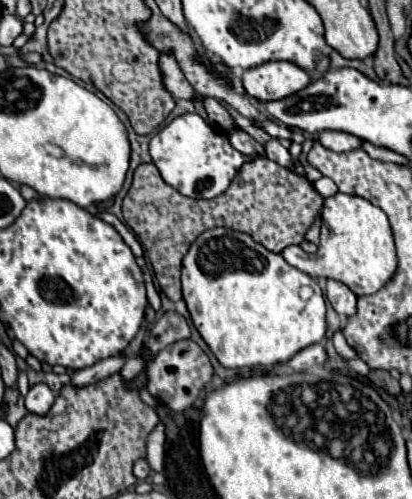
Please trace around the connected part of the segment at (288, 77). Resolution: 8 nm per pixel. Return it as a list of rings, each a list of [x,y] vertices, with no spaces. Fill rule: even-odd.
[[[267,61],[265,65],[257,65],[243,73],[247,95],[259,101],[283,99],[301,91],[309,83],[309,73],[291,61]]]

